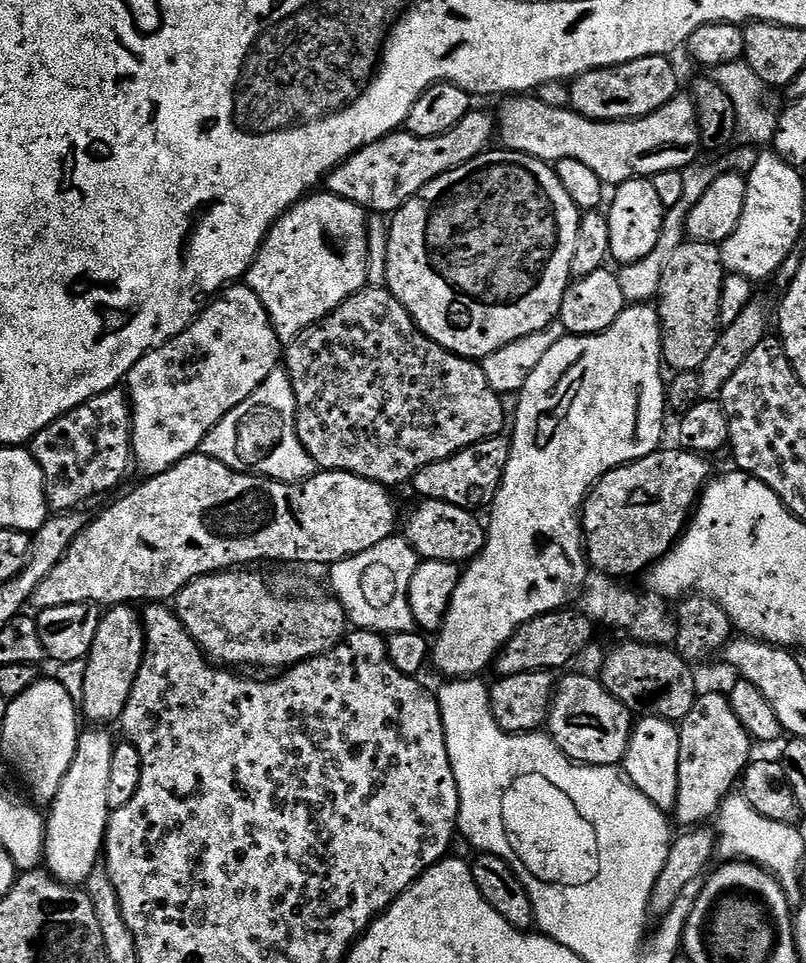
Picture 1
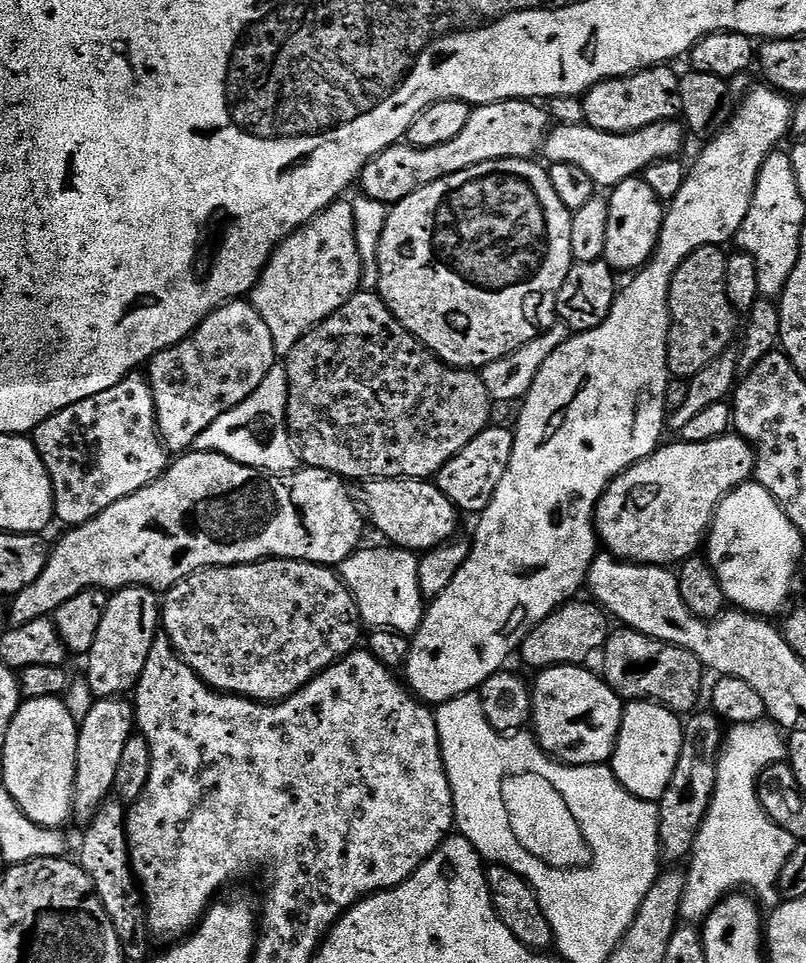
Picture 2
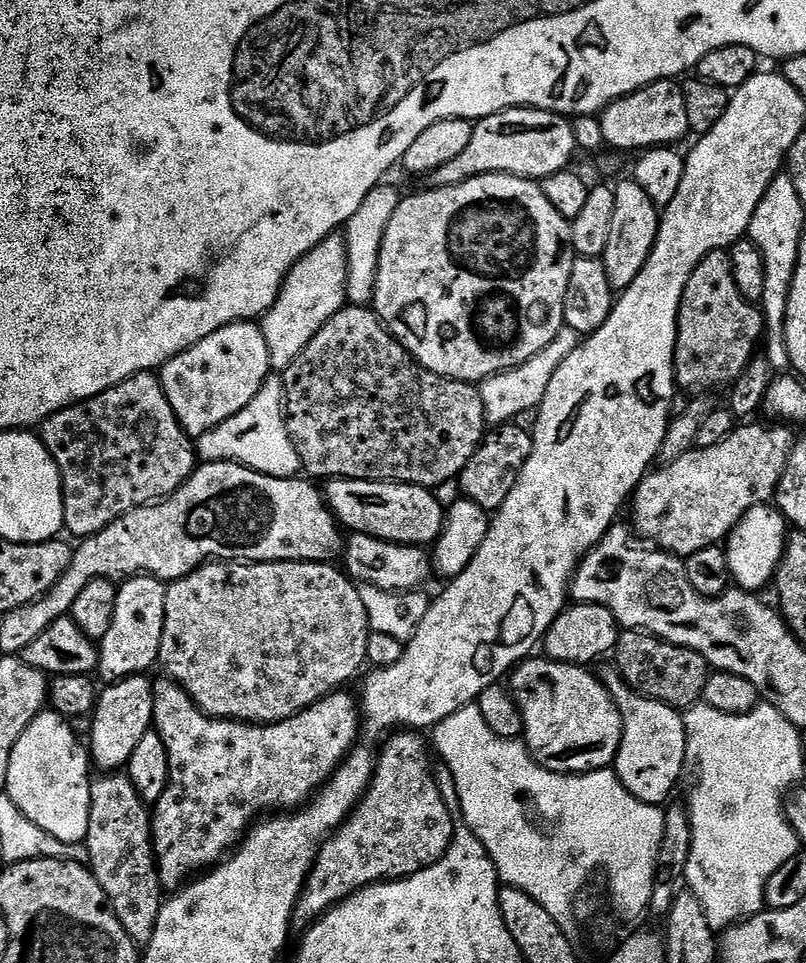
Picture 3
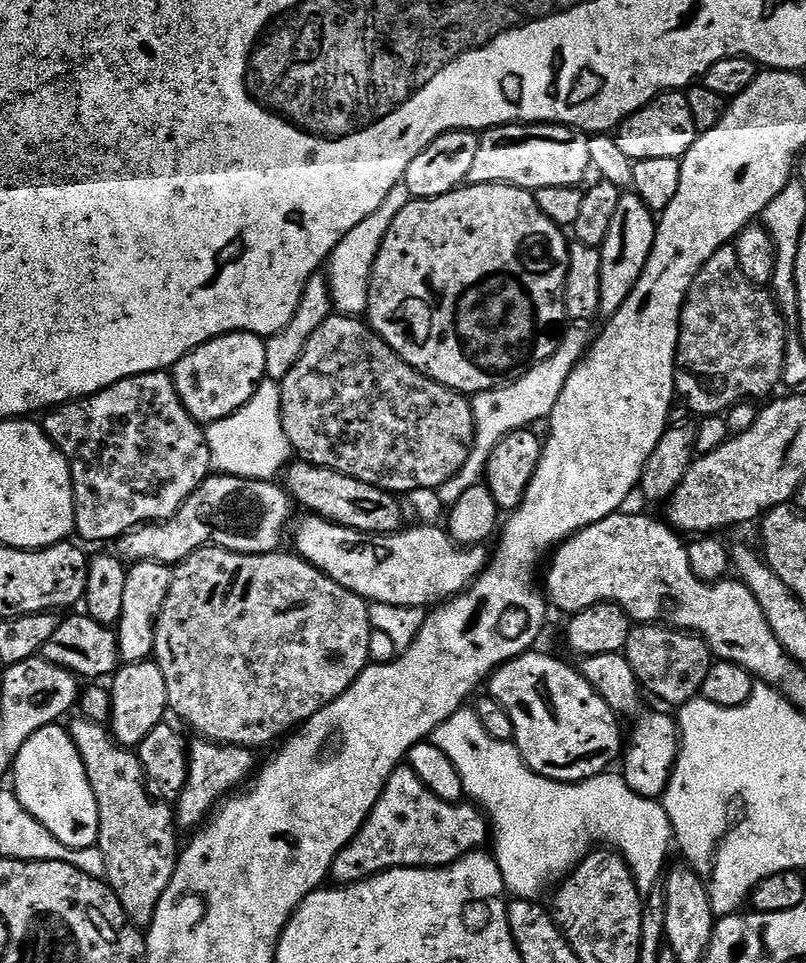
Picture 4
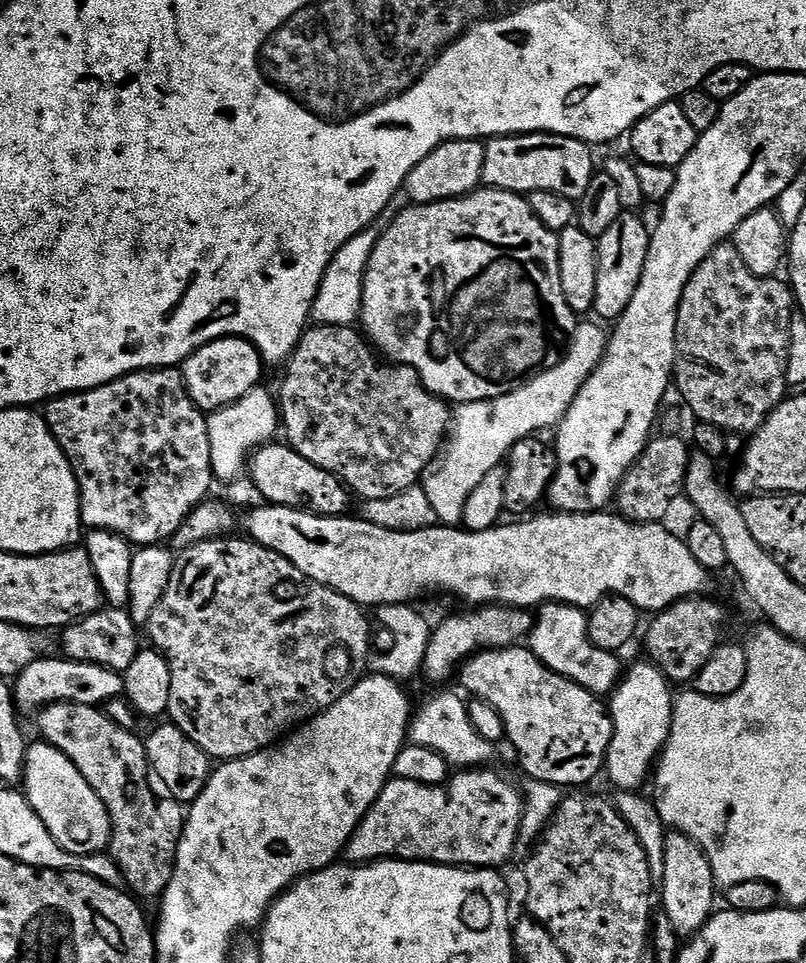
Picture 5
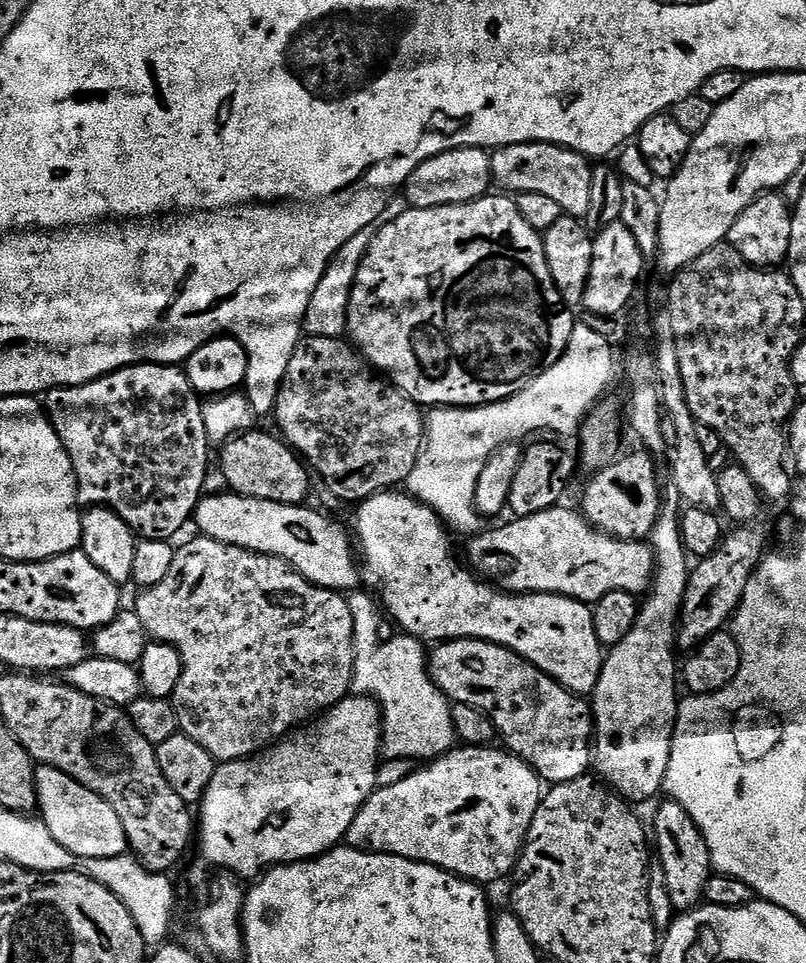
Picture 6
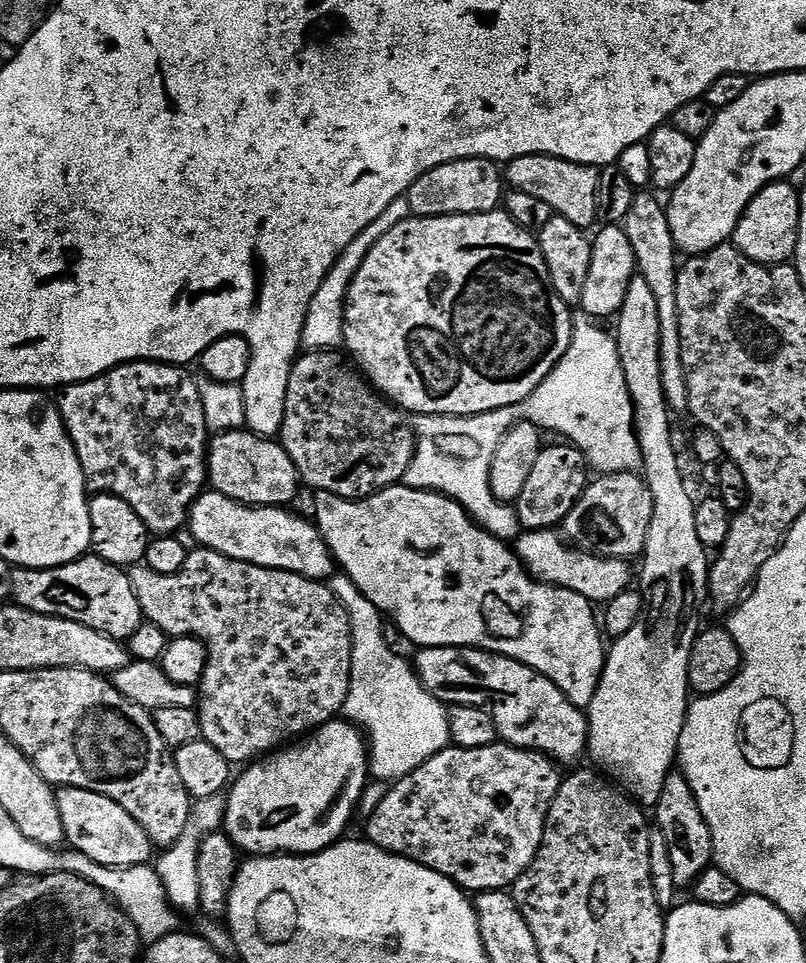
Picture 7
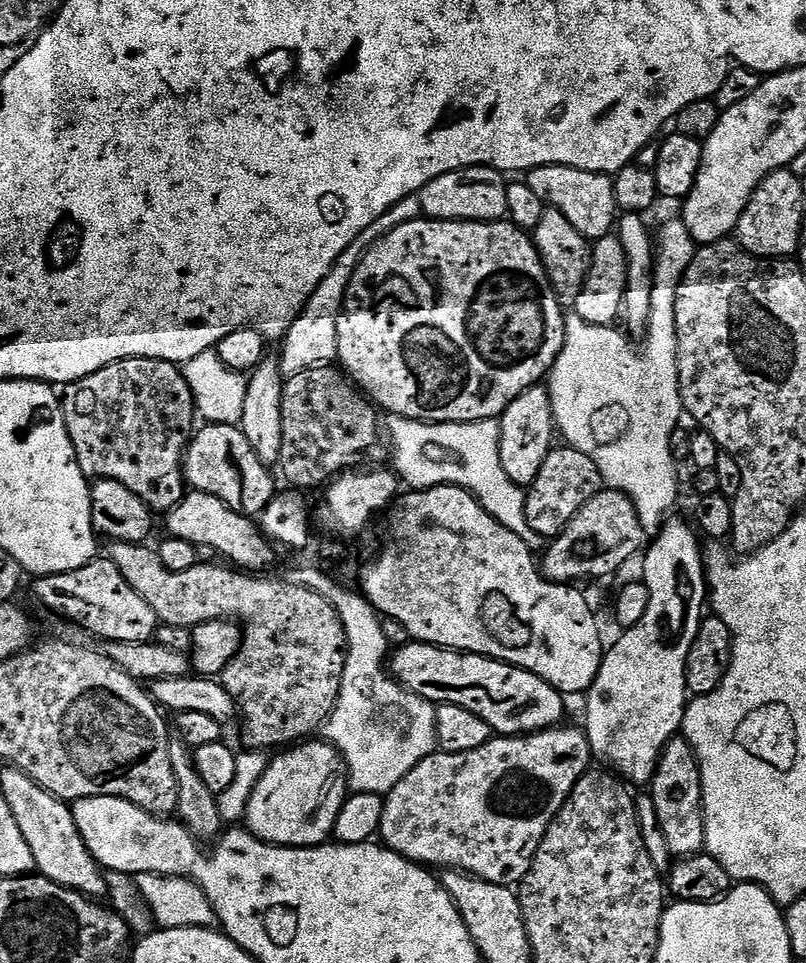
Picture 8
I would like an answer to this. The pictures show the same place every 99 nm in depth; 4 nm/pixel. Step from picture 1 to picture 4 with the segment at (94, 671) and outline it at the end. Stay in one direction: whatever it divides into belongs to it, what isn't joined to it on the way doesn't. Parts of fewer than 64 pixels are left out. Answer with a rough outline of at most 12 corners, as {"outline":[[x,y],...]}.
{"outline":[[153,560],[126,574],[114,631],[120,659],[156,651],[156,623],[174,572]]}

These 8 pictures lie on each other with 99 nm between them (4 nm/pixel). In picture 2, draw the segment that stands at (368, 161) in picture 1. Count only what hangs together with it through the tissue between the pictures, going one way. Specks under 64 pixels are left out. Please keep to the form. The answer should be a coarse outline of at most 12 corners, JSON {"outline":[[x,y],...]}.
{"outline":[[539,103],[473,107],[442,146],[401,142],[367,164],[361,188],[391,206],[495,160],[531,160],[550,117]]}

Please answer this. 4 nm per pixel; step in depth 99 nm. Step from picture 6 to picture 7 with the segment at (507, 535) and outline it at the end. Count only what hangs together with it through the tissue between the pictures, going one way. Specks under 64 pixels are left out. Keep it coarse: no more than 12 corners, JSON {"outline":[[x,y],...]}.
{"outline":[[556,530],[525,531],[529,576],[593,602],[628,587],[623,559],[594,556]]}

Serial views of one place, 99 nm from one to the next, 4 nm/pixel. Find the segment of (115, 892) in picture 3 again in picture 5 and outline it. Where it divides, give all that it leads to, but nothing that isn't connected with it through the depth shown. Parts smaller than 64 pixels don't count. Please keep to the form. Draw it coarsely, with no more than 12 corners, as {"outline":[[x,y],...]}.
{"outline":[[90,704],[39,709],[112,823],[141,901],[174,874],[186,808],[156,801],[144,740]]}

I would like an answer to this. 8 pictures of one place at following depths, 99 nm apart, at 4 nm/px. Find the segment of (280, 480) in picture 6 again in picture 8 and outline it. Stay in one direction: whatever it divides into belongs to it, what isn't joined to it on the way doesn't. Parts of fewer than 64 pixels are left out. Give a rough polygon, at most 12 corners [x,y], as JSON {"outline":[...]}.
{"outline":[[203,425],[184,456],[193,491],[261,515],[278,492],[244,432]]}

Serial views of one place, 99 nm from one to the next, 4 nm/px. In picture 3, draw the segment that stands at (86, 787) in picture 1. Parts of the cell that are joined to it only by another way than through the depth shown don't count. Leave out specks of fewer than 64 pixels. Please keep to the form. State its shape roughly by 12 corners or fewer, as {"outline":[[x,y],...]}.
{"outline":[[147,675],[107,685],[92,709],[90,760],[127,765],[153,727]]}

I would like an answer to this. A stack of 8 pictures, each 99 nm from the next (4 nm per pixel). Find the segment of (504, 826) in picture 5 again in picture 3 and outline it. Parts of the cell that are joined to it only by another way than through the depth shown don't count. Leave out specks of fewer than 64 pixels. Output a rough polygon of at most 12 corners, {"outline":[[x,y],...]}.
{"outline":[[412,730],[321,844],[292,911],[311,925],[359,888],[442,859],[454,814]]}

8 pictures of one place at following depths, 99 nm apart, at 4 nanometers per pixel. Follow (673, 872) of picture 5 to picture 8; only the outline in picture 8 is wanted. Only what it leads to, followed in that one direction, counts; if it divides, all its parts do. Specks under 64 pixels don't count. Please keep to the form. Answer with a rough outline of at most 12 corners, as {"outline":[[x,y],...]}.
{"outline":[[673,738],[650,785],[673,857],[705,851],[696,752]]}

